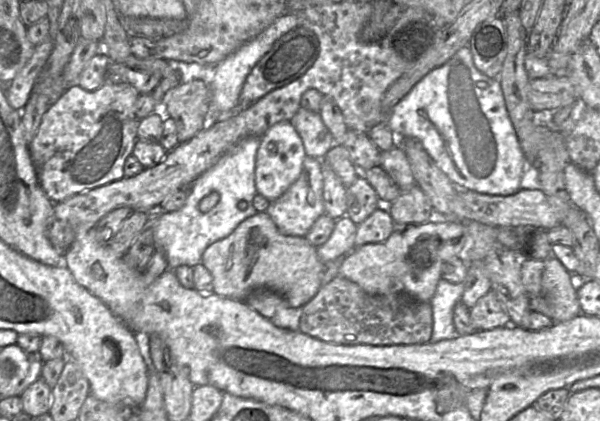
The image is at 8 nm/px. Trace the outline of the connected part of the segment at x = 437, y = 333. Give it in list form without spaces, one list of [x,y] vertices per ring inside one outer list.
[[[443,278],[440,279],[430,301],[433,312],[430,343],[453,339],[459,335],[453,323],[453,310],[455,305],[461,302],[464,288],[464,283],[451,283]]]

